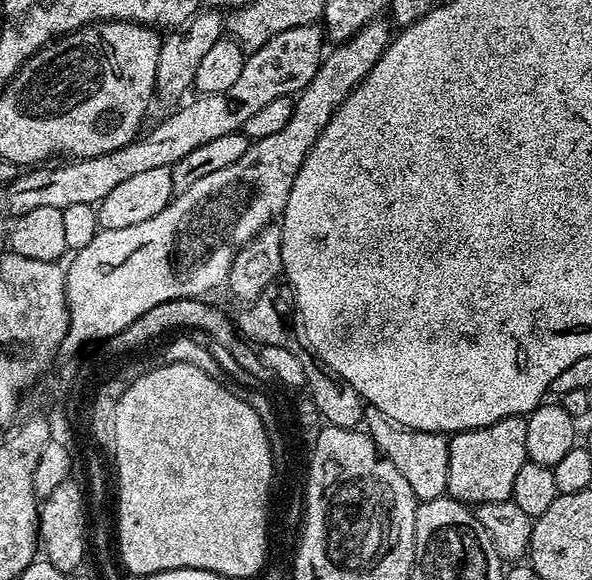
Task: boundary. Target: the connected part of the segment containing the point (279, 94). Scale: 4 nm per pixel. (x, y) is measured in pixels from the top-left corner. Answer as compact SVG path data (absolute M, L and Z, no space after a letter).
M317 23L284 30L247 55L244 70L240 70L236 82L228 86L228 90L199 95L199 100L187 99L171 111L175 112L167 120L160 121L150 133L139 135L131 144L108 154L74 158L59 163L62 164L59 168L38 166L27 171L30 173L26 177L23 175L16 184L19 209L22 212L37 210L40 206L63 209L80 202L96 206L108 198L120 182L148 170L169 170L184 158L184 154L192 154L196 146L204 146L204 142L212 142L212 138L224 138L224 134L245 129L252 114L260 114L265 108L277 105L277 100L285 96L293 97L312 82L316 70L322 65L322 40L324 32Z

